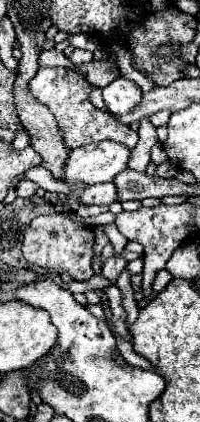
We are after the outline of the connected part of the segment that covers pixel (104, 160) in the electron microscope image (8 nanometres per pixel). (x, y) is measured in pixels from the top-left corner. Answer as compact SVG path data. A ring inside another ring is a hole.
M96 142L70 150L62 182L68 184L100 184L112 182L116 174L128 168L130 150L118 142Z

